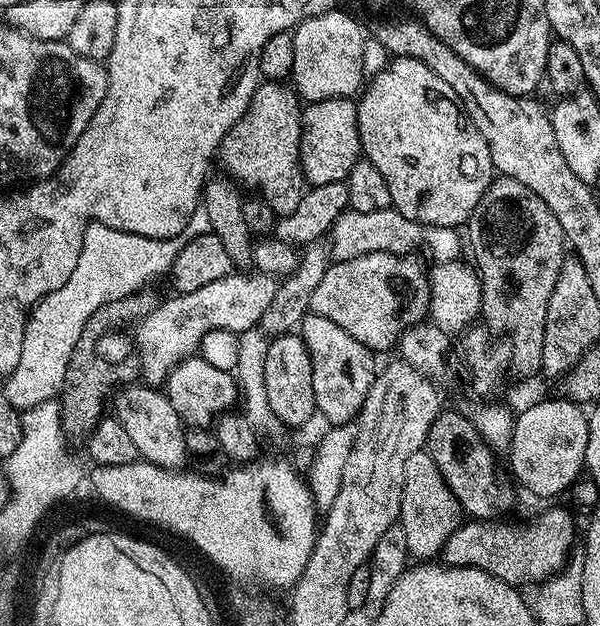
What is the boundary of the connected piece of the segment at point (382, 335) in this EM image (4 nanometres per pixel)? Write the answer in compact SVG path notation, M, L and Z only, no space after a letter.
M371 253L370 255L358 255L358 259L350 259L349 261L337 261L326 271L326 275L322 275L322 283L318 283L318 287L314 287L314 295L312 296L311 312L322 315L326 319L330 319L330 323L338 323L338 327L342 327L342 331L346 331L346 335L354 335L354 339L358 339L358 343L362 343L368 349L379 351L379 349L388 349L397 344L397 334L388 333L388 297L392 301L400 300L400 317L404 321L412 321L408 323L416 323L421 320L420 312L423 314L428 307L428 274L426 265L419 261L416 255L401 255L398 253Z

